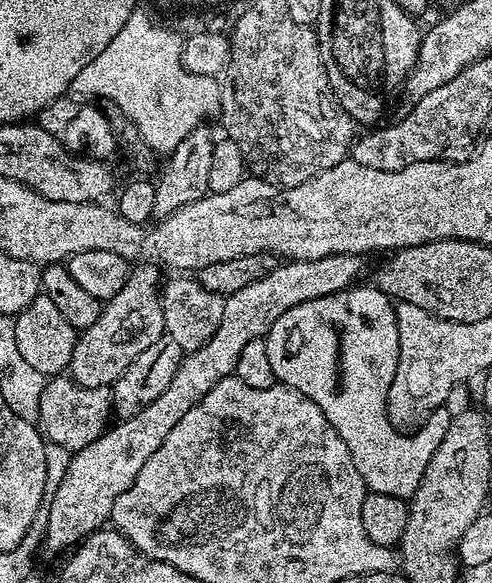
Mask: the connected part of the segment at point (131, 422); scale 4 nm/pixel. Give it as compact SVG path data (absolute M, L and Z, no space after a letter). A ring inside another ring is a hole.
M358 253L326 255L322 259L309 261L285 260L277 264L270 275L227 294L218 331L214 331L206 344L181 360L170 387L166 387L166 391L162 391L162 395L141 413L123 418L118 423L120 425L105 429L101 437L94 439L94 443L71 454L65 478L46 505L48 521L43 522L43 548L48 548L52 553L60 553L68 548L71 550L101 528L111 518L118 495L122 495L122 491L129 489L134 479L138 479L138 471L142 471L146 459L150 459L150 455L162 447L182 415L197 405L208 394L210 387L218 384L223 377L235 374L238 355L242 355L246 343L256 337L267 337L270 327L278 323L278 315L286 315L290 307L353 288L364 273L364 261L365 258Z

